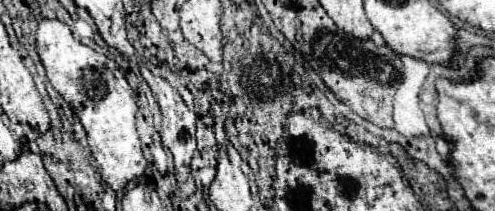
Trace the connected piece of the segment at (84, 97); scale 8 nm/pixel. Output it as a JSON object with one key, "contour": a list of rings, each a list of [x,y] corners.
{"contour":[[[41,21],[35,37],[47,79],[81,119],[103,181],[113,191],[123,191],[131,179],[141,177],[147,169],[141,141],[135,131],[135,113],[139,109],[135,91],[113,59],[79,43],[65,23]]]}

